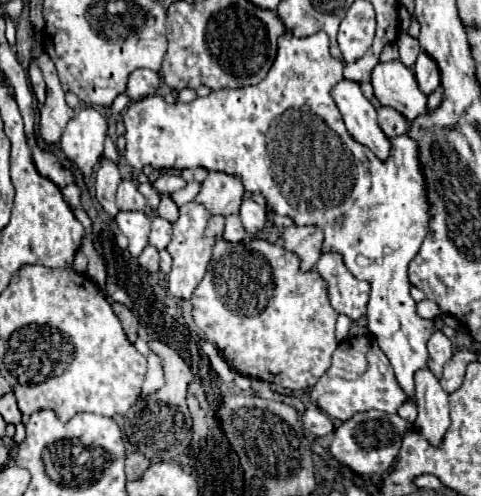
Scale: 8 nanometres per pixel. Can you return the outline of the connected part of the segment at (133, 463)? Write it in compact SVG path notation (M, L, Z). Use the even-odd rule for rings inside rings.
M139 450L127 454L125 458L125 472L127 472L127 480L135 480L145 468L149 468L151 460L145 454L139 454Z

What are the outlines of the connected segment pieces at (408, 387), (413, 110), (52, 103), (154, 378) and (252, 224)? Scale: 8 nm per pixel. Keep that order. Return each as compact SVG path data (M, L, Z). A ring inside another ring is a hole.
M317 32L309 38L295 38L293 34L285 34L279 38L279 50L277 50L277 58L273 68L269 70L269 74L257 84L257 86L245 86L245 88L221 88L221 90L213 90L209 96L205 98L195 98L189 104L167 104L161 96L147 96L139 102L133 102L125 108L123 114L123 122L125 122L125 140L127 140L127 152L125 152L125 160L135 168L141 170L143 166L153 166L153 168L177 168L177 170L185 170L185 168L205 168L205 170L217 170L217 172L225 172L231 176L239 176L245 190L247 192L259 192L265 196L265 200L273 206L273 210L281 216L289 216L295 220L297 226L301 224L317 224L323 228L325 232L325 242L323 242L323 252L339 252L343 254L345 266L349 268L349 272L355 278L361 280L369 280L371 282L371 298L367 304L367 326L371 330L371 334L377 338L381 350L387 354L397 382L399 386L407 392L407 398L413 400L413 374L419 368L427 366L427 340L433 334L433 322L419 318L415 312L415 302L409 294L411 282L407 276L407 268L411 264L411 260L415 258L415 254L419 252L419 246L423 244L423 238L427 238L427 230L431 224L431 206L427 202L427 182L425 182L425 174L423 174L423 166L419 162L419 142L415 142L415 138L411 136L399 136L393 138L393 146L391 146L391 156L387 162L381 162L367 146L361 146L359 142L353 140L353 136L345 130L343 118L333 102L331 94L331 86L335 86L335 82L343 80L343 64L331 56L329 52L329 38L323 32Z
M399 60L377 64L371 74L371 84L381 106L395 108L407 118L409 124L417 116L431 112L427 106L427 96L419 90L419 84L415 82L413 70L403 66Z
M41 54L37 60L37 66L43 72L43 78L47 82L47 100L41 108L39 116L39 134L45 140L45 144L57 144L67 122L75 116L75 112L65 102L65 92L61 88L57 70L47 54Z
M149 352L147 360L149 360L149 370L147 370L145 382L141 386L141 398L147 398L149 394L153 394L155 390L159 390L163 386L163 366L159 362L159 356L155 352Z
M249 198L243 200L239 216L241 216L241 222L243 222L245 230L247 230L251 236L255 236L257 232L261 232L263 226L265 226L265 220L267 220L265 208L259 206L255 200L249 200Z

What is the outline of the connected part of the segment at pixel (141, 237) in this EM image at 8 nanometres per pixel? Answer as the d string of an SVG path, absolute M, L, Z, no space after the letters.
M119 212L115 216L115 222L119 230L129 238L131 256L139 256L141 250L147 246L151 220L143 212Z

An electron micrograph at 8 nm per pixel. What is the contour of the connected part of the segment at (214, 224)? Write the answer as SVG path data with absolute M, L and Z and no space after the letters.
M213 216L213 218L209 220L209 224L207 224L207 230L205 230L205 234L207 234L209 238L221 236L221 232L223 232L223 226L225 226L225 218L223 218L223 216Z

